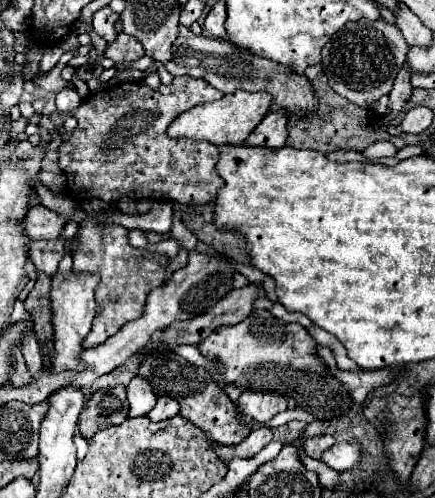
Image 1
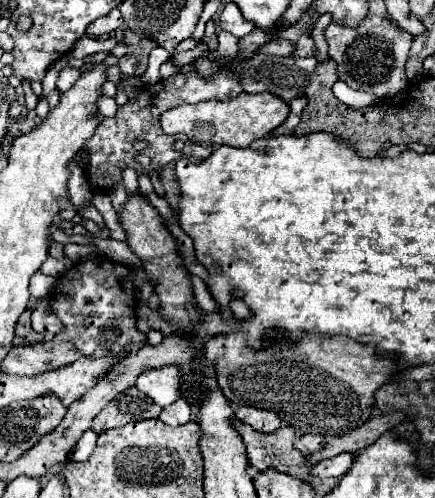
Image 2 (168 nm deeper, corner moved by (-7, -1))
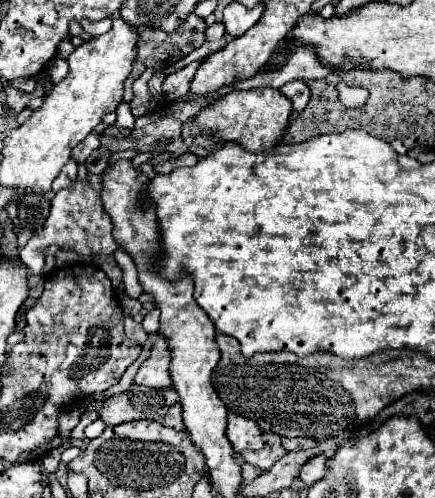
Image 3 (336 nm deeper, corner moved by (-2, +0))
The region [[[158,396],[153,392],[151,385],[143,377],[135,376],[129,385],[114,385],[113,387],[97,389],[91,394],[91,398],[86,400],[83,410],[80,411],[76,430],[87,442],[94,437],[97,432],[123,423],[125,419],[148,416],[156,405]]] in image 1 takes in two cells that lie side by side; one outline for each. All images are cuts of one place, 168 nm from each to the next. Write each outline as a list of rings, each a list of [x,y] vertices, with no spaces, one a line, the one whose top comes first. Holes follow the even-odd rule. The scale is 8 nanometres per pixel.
[[[135,376],[126,385],[126,396],[129,405],[128,418],[148,416],[158,399],[148,381],[139,376]]]
[[[126,386],[97,389],[86,400],[83,410],[80,411],[76,430],[87,442],[97,432],[123,423],[128,419],[129,405],[126,396]]]

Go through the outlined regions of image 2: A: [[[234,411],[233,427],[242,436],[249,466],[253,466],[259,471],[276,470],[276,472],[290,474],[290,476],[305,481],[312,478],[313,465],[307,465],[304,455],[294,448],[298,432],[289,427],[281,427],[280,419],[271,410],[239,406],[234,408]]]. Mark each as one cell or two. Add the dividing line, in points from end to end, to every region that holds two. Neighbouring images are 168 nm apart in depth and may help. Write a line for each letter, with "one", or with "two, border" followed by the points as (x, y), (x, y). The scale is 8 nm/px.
A: two, border (233, 417), (261, 433), (272, 433), (280, 427)

